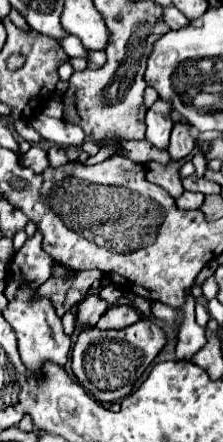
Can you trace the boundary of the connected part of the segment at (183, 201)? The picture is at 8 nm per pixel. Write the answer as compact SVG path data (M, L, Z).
M184 192L180 198L176 198L176 206L182 210L198 210L204 202L204 194L200 192Z

